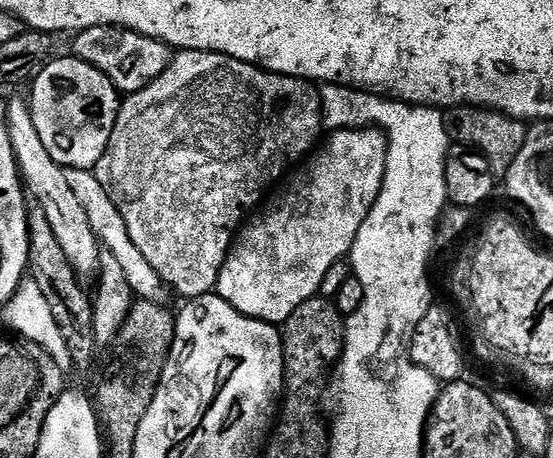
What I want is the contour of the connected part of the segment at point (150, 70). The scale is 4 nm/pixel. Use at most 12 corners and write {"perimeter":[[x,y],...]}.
{"perimeter":[[115,25],[81,29],[71,52],[121,95],[166,71],[166,42]]}

